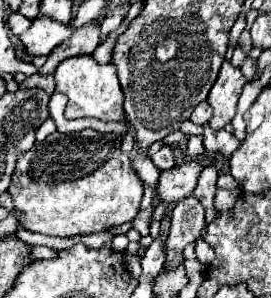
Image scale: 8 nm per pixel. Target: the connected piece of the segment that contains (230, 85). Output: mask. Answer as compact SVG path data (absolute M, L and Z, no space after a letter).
M223 62L219 78L207 96L207 102L213 108L213 118L209 122L213 130L223 130L225 124L233 120L243 86L245 76L241 74L241 68L231 66L231 62Z

